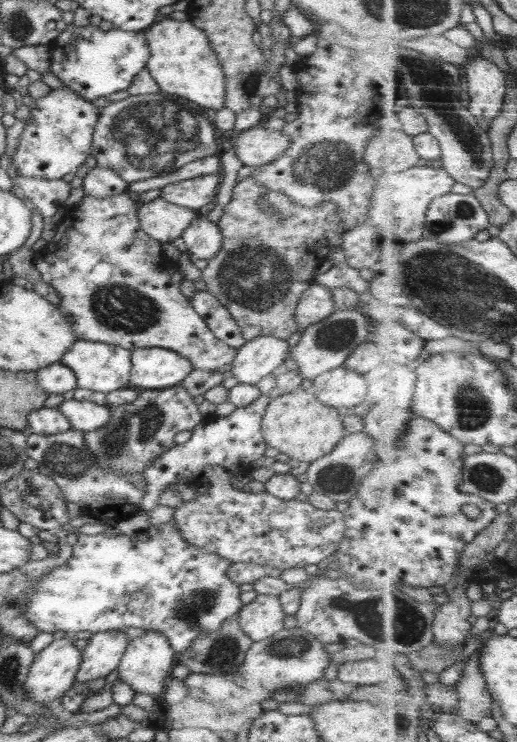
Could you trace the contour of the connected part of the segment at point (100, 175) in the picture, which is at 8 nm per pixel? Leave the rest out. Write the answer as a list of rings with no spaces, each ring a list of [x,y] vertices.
[[[98,166],[89,169],[82,182],[84,195],[100,200],[123,194],[129,186],[129,183],[121,180],[113,170]]]

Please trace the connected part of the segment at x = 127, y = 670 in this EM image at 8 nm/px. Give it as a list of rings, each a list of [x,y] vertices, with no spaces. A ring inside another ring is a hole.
[[[146,631],[139,638],[130,640],[125,654],[121,658],[118,669],[118,680],[130,686],[135,692],[144,692],[154,698],[163,694],[171,671],[178,664],[175,652],[170,647],[169,641],[159,633]]]

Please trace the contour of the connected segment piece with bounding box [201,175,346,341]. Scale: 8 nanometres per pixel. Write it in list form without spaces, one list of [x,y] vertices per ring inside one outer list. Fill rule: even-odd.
[[[251,175],[236,184],[232,200],[223,206],[223,211],[217,224],[222,234],[221,251],[208,260],[208,266],[201,270],[201,279],[207,291],[218,299],[241,328],[246,341],[258,336],[276,336],[287,341],[292,334],[301,332],[294,320],[296,305],[302,293],[314,282],[314,270],[333,258],[334,252],[343,250],[342,234],[346,230],[342,227],[338,207],[328,202],[312,207],[296,204],[286,194],[264,188]],[[259,199],[266,200],[272,211],[262,209],[258,205]]]

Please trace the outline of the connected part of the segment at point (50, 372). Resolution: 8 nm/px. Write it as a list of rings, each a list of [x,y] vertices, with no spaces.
[[[62,363],[50,364],[46,368],[38,368],[36,383],[48,394],[65,394],[78,386],[74,371]]]

